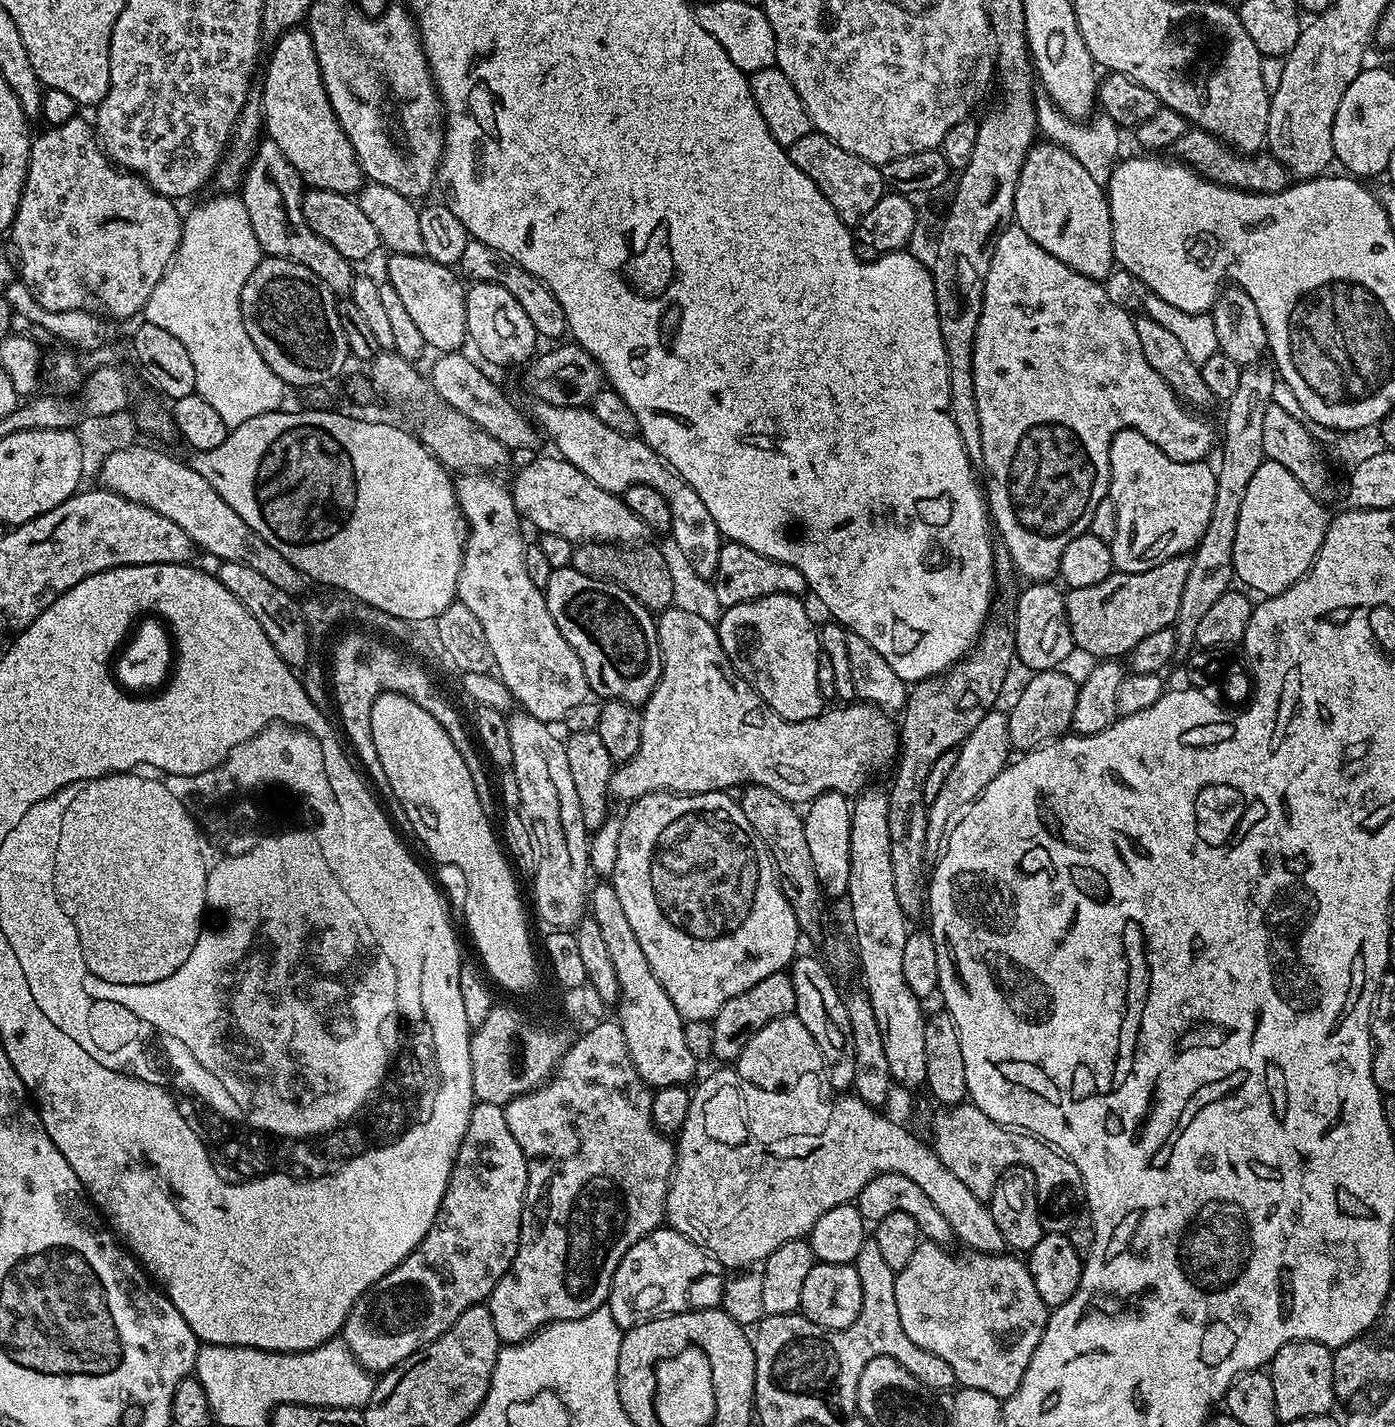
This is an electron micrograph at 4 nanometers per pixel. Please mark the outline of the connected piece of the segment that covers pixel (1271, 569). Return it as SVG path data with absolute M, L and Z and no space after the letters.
M1265 459L1246 486L1234 538L1232 568L1235 577L1263 597L1277 596L1311 571L1325 540L1330 519L1323 504L1309 494L1290 470Z

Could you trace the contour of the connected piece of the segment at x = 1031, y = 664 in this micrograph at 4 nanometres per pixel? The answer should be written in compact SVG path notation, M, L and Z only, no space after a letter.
M1032 582L1028 589L1021 591L1016 598L1016 660L1024 663L1029 673L1050 672L1074 652L1070 622L1066 618L1065 593L1059 592L1052 582Z

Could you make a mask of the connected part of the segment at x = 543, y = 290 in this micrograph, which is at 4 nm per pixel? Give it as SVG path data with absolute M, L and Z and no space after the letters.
M469 239L466 250L462 253L458 272L465 281L477 284L482 282L497 284L502 286L502 290L506 290L513 298L518 298L518 302L522 302L522 310L526 310L530 322L534 322L537 337L544 339L545 336L546 339L552 340L548 342L556 342L563 337L560 335L568 332L566 314L562 314L562 306L556 295L541 280L534 278L534 274L530 274L530 270L518 266L518 262L514 262L509 256L504 256L498 250L486 246L486 242Z

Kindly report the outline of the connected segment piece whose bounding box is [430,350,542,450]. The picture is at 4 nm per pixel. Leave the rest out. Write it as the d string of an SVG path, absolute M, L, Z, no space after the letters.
M463 351L446 352L437 355L436 361L432 364L430 371L430 383L432 389L458 414L466 414L470 422L474 422L490 438L498 438L498 442L505 444L509 450L516 448L532 448L539 440L542 440L541 433L535 423L524 421L524 416L508 401L503 390L479 368L481 365L475 359L471 360L468 356L463 356Z

